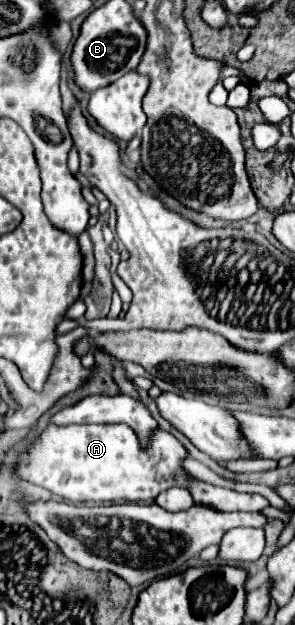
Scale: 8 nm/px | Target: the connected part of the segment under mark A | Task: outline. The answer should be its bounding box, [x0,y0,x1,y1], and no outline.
[18,425,270,511]

